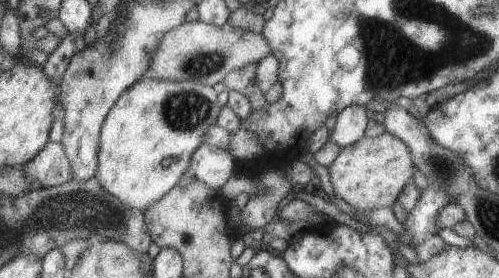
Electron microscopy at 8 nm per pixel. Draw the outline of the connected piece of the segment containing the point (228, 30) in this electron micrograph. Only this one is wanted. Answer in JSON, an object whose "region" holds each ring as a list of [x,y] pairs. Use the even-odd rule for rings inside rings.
{"region":[[[201,19],[194,22],[185,21],[162,35],[145,77],[187,80],[213,86],[217,82],[223,82],[231,70],[241,69],[249,63],[257,63],[271,53],[268,41],[265,41],[261,34],[233,27],[228,21],[220,26],[205,23]]]}

